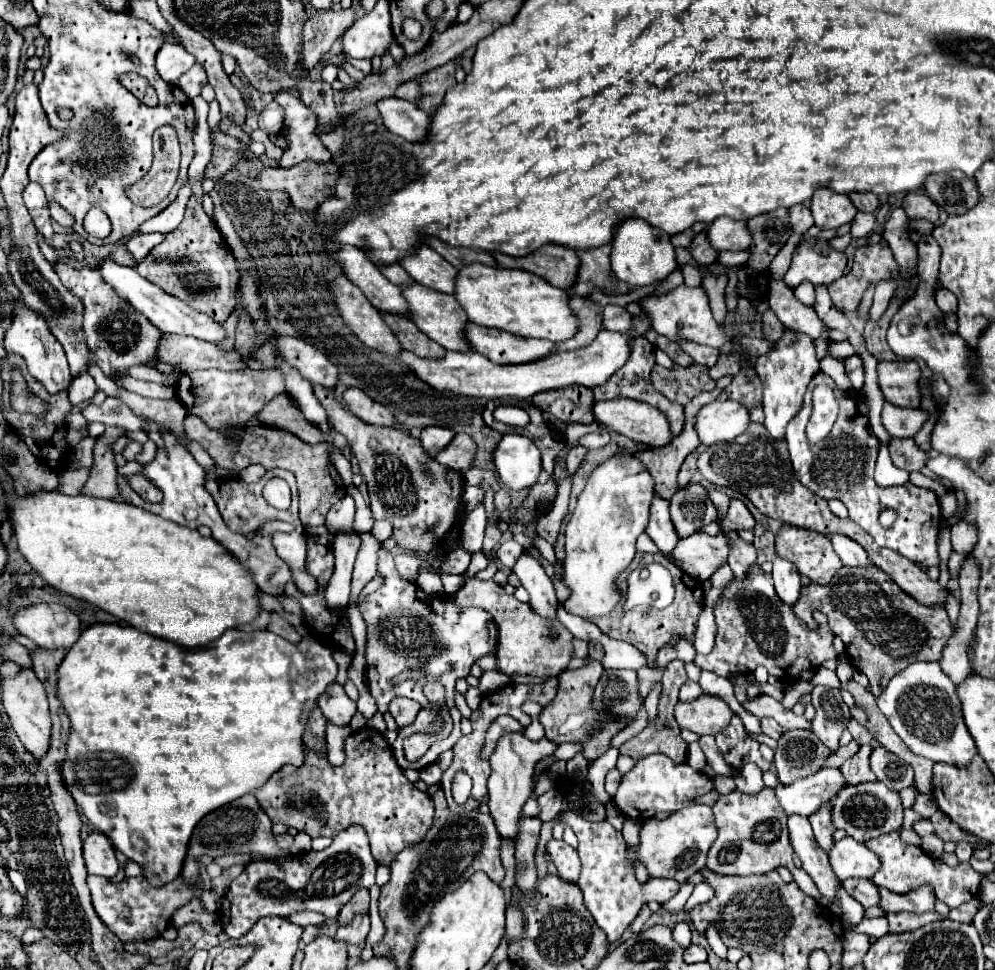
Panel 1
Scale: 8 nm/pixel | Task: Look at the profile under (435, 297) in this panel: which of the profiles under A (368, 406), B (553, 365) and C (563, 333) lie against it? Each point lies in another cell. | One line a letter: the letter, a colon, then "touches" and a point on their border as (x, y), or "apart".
A: apart
B: touches (457, 351)
C: touches (461, 307)

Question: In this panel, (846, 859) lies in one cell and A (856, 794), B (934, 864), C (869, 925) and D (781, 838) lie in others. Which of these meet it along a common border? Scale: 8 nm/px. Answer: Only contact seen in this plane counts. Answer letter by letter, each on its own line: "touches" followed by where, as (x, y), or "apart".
A: touches (855, 839)
B: touches (875, 855)
C: apart
D: apart

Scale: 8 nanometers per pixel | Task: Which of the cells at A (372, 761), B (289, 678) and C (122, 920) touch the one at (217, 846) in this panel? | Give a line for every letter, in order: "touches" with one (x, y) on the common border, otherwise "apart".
A: touches (261, 808)
B: touches (199, 821)
C: touches (188, 879)

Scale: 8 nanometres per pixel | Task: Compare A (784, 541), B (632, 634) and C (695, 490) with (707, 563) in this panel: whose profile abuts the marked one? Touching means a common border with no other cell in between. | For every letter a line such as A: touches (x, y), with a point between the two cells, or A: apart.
A: apart
B: touches (685, 573)
C: touches (690, 534)

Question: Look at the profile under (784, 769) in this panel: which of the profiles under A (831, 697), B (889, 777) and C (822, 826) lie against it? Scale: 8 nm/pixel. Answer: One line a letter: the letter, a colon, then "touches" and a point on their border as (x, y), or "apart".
A: touches (820, 740)
B: apart
C: apart

